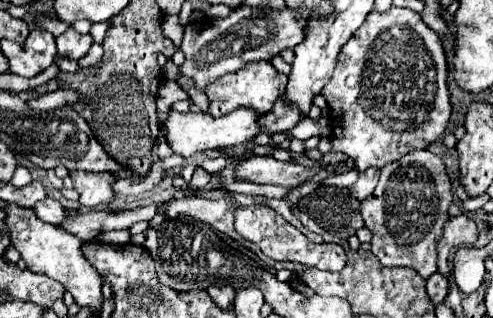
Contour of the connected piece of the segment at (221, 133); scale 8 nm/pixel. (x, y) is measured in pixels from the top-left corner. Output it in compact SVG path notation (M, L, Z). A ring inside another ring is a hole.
M236 108L220 118L204 114L204 112L180 114L176 110L170 110L168 122L166 122L168 144L176 154L182 154L186 158L190 158L192 154L200 150L208 150L208 148L228 148L234 144L246 144L264 130L260 124L260 118L262 114L258 114L254 108Z

